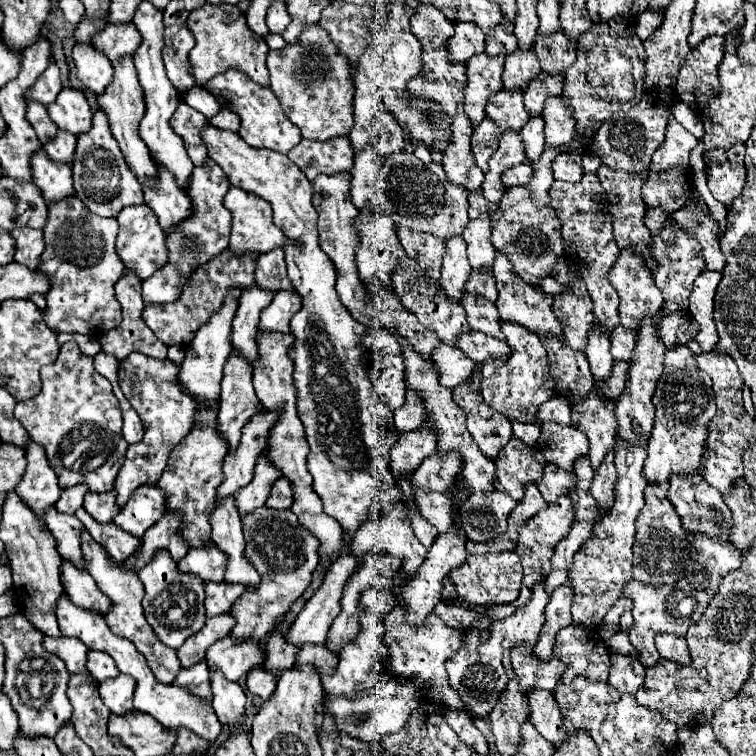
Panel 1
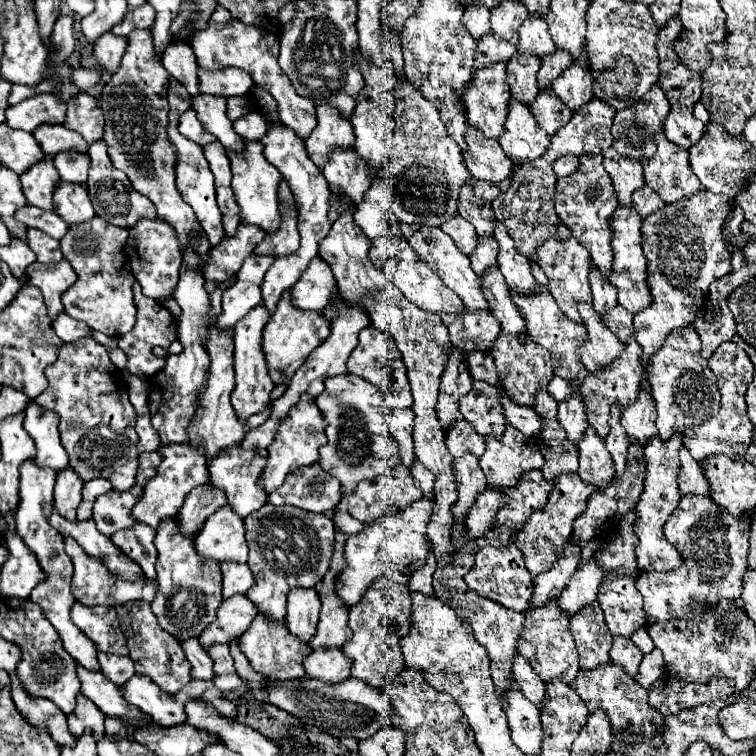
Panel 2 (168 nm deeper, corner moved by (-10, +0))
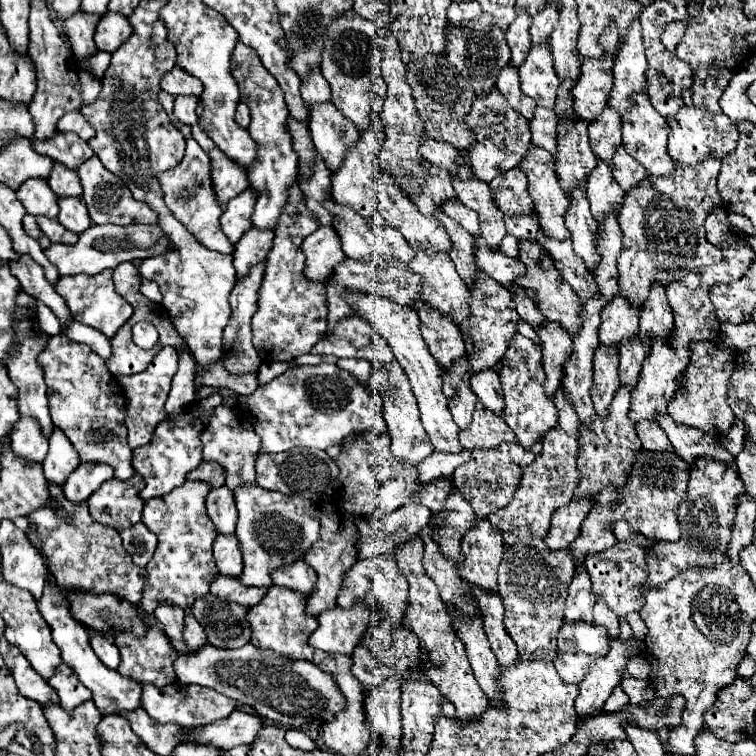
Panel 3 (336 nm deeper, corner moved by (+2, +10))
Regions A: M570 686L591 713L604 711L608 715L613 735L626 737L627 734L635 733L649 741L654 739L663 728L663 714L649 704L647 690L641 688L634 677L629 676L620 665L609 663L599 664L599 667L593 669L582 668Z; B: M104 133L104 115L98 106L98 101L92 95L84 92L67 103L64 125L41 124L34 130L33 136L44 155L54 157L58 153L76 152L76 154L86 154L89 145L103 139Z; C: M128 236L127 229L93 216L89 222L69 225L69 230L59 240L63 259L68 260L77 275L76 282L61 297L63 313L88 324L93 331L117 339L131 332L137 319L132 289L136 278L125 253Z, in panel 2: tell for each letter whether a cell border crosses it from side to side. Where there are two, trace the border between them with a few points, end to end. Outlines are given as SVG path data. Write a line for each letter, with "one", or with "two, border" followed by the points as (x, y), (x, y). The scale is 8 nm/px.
A: one
B: two, border (63, 125), (74, 130), (88, 145)
C: one

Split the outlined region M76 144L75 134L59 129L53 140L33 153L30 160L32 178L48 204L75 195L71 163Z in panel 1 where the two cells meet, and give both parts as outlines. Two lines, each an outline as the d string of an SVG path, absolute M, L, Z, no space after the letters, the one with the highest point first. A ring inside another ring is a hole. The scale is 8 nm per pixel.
M59 129L57 136L43 145L44 151L55 163L73 163L77 137L72 132Z
M44 147L33 153L30 169L34 183L48 204L75 195L71 163L55 163L46 154Z

